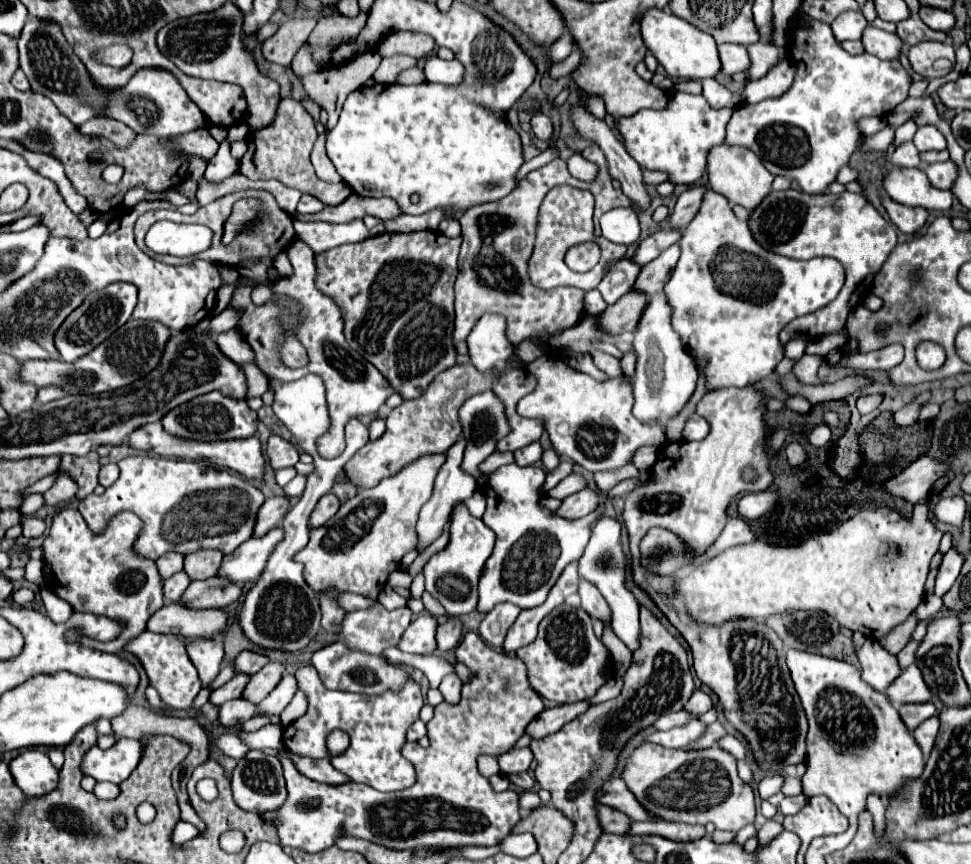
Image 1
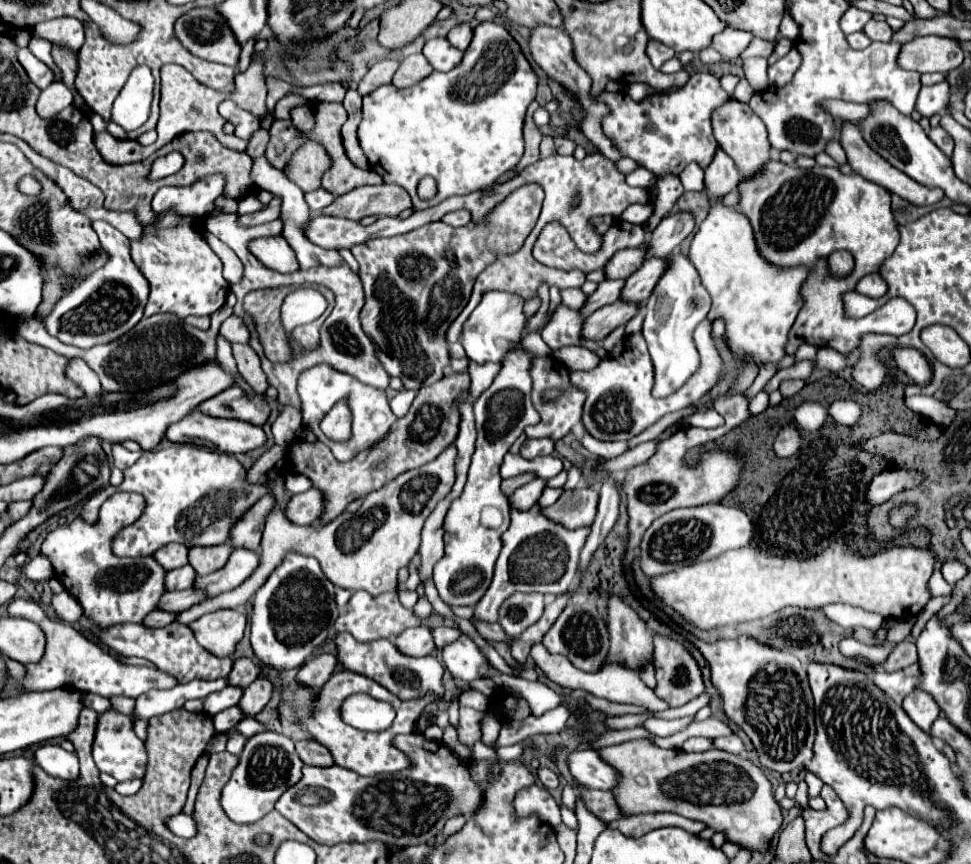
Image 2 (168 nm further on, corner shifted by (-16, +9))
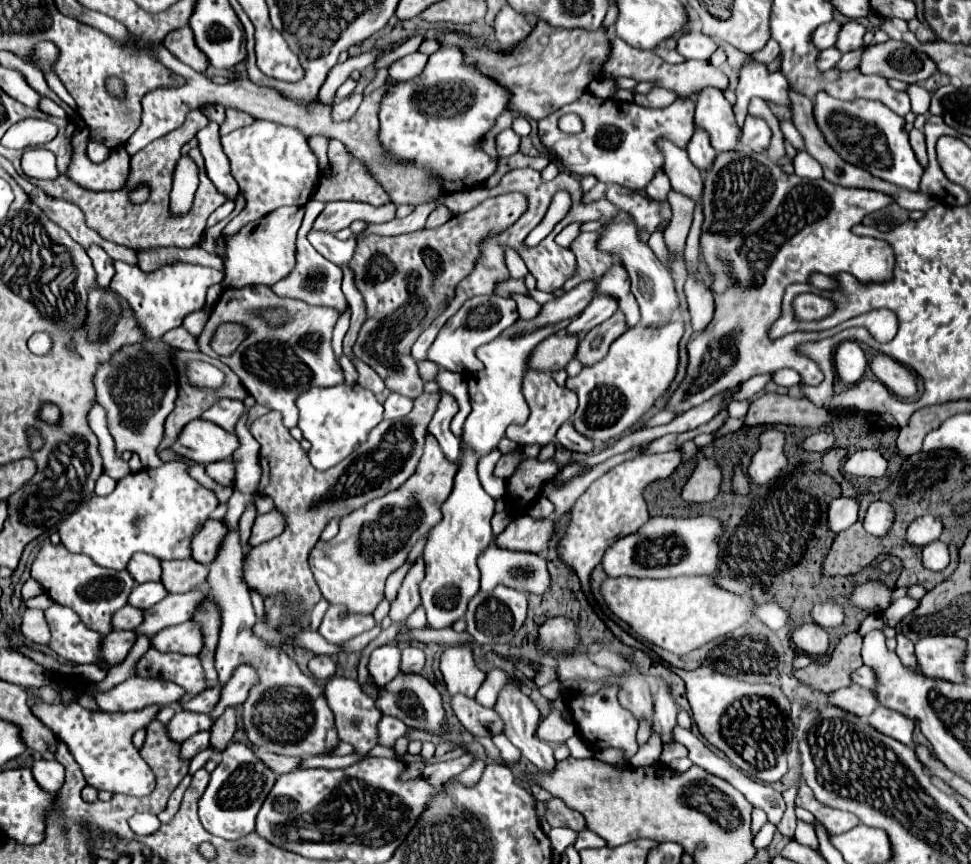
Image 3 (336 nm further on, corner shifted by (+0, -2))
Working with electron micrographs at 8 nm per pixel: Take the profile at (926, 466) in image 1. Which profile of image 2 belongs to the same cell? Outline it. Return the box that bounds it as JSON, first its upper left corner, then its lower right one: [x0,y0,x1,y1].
[866,470,922,506]

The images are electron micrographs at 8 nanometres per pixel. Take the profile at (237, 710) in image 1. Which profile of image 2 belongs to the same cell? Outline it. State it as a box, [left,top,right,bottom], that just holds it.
[212,706,244,734]

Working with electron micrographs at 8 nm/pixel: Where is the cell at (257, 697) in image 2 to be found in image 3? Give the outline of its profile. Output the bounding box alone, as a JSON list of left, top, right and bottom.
[210,707,236,751]

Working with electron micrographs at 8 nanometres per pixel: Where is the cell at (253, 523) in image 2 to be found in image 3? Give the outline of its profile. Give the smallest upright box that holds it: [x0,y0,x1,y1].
[192,519,228,565]

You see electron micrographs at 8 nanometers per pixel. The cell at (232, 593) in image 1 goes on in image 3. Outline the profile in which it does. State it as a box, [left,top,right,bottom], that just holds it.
[112,607,144,629]

